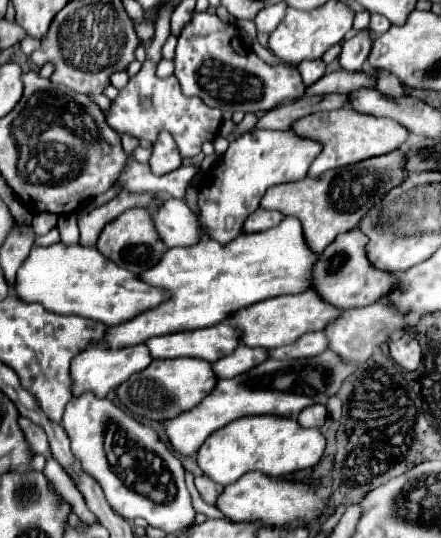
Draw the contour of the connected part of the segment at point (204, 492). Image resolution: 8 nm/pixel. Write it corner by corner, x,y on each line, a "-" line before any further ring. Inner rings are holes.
207,475
195,477
195,487
197,487
197,491
201,493
201,497
203,497
209,505
213,505
213,499
217,499
217,493
223,491
223,485
217,485
217,483
211,481

